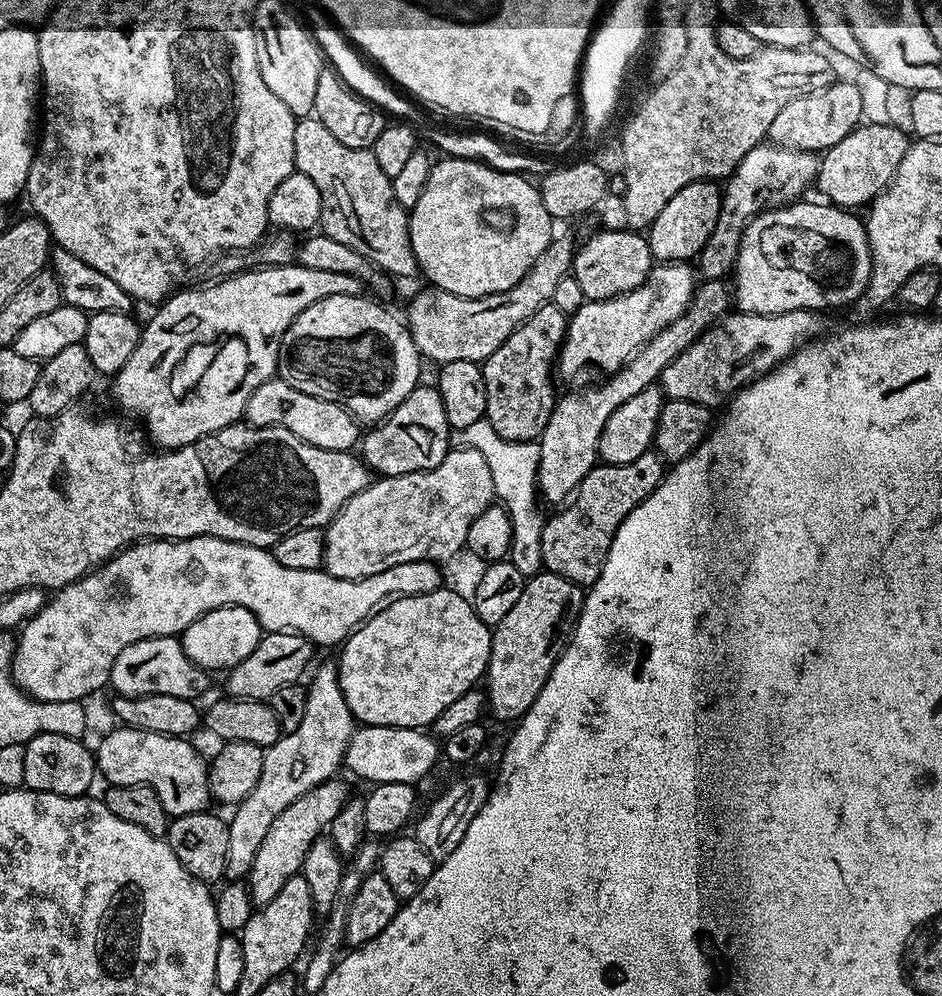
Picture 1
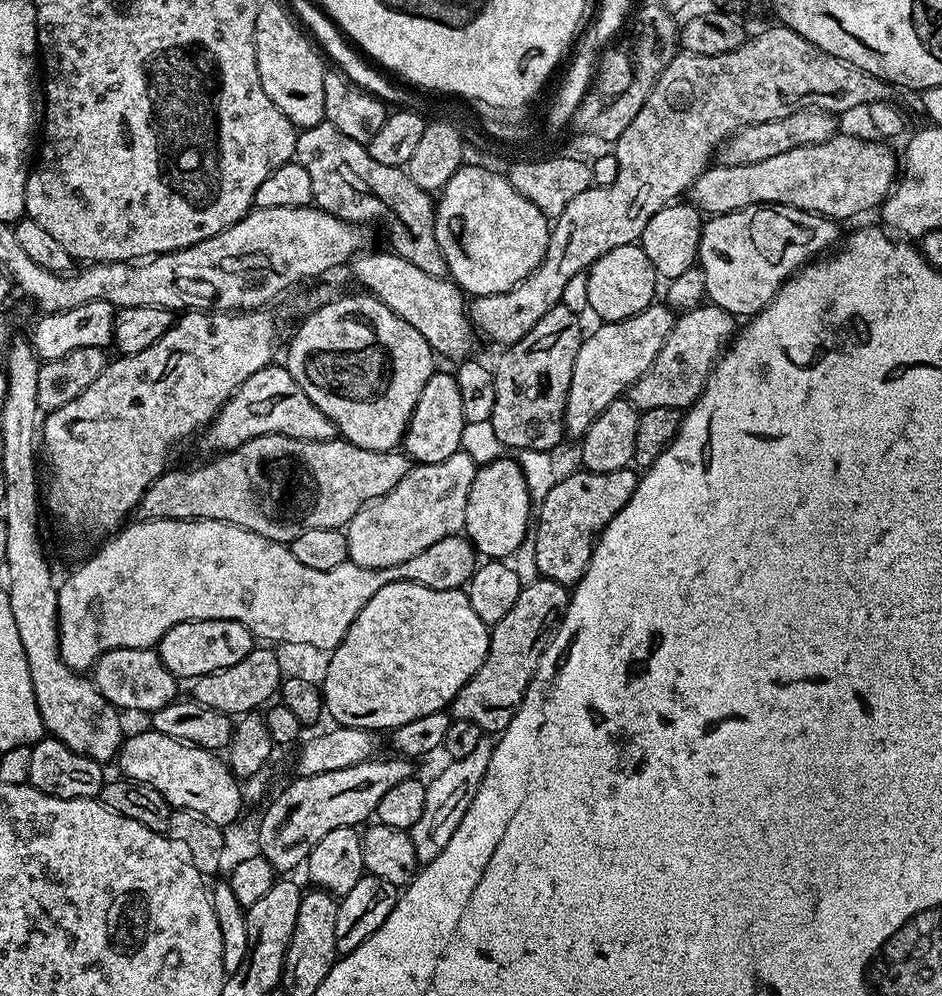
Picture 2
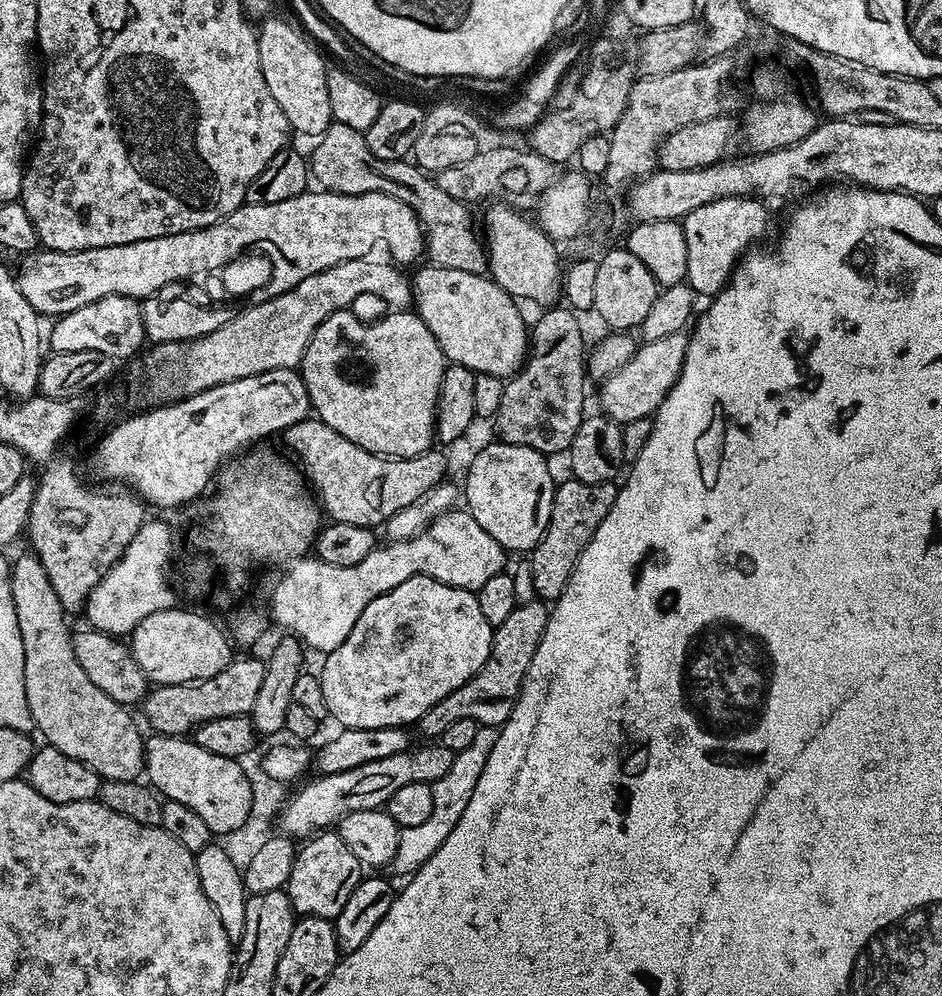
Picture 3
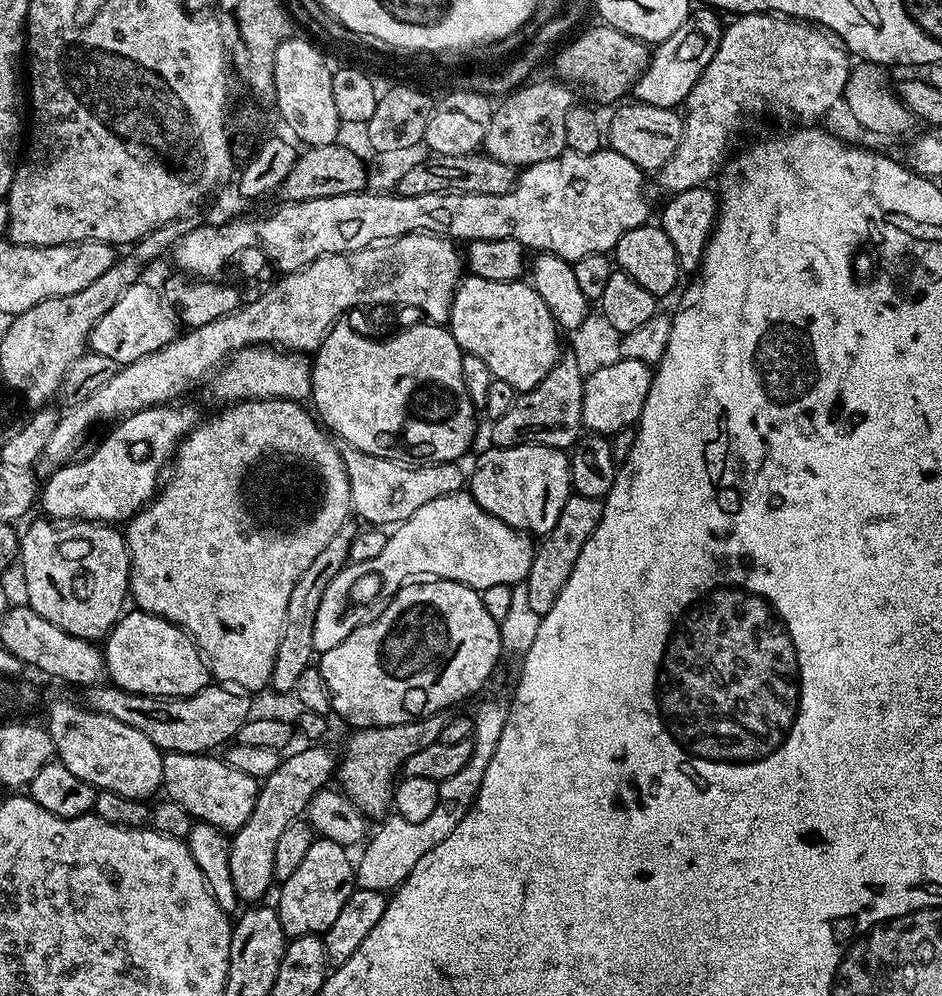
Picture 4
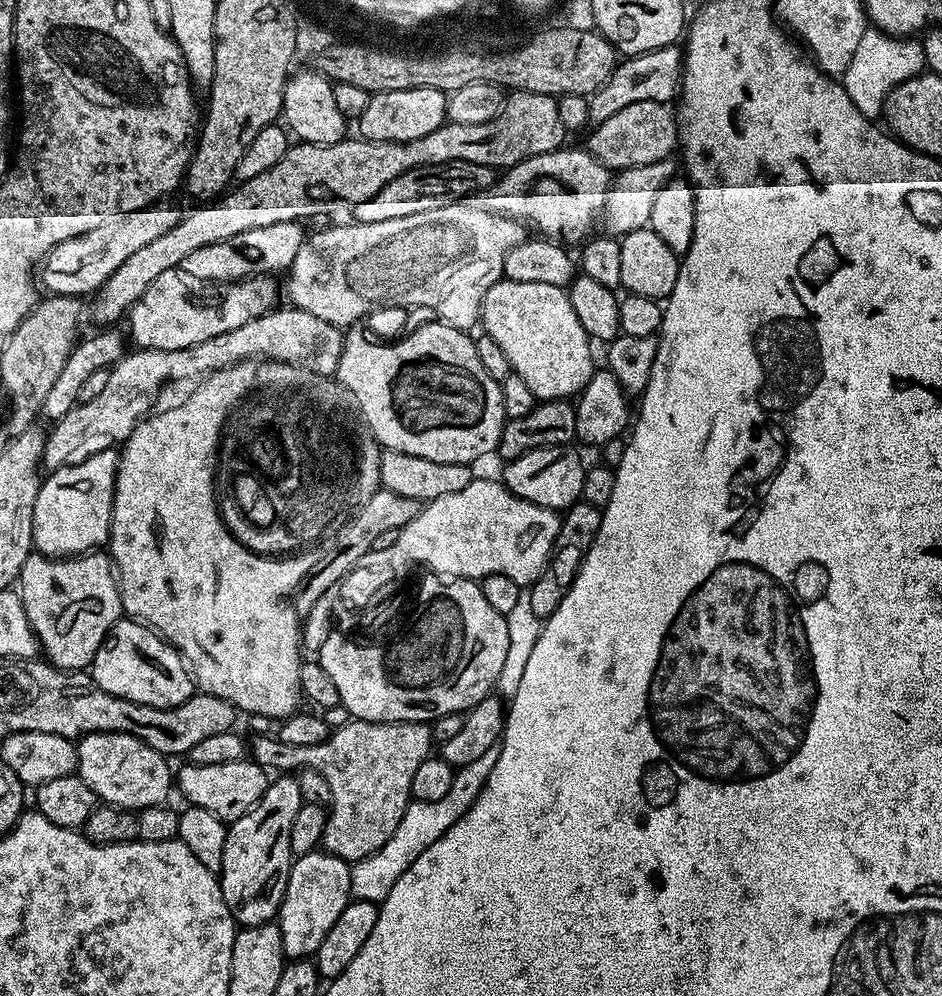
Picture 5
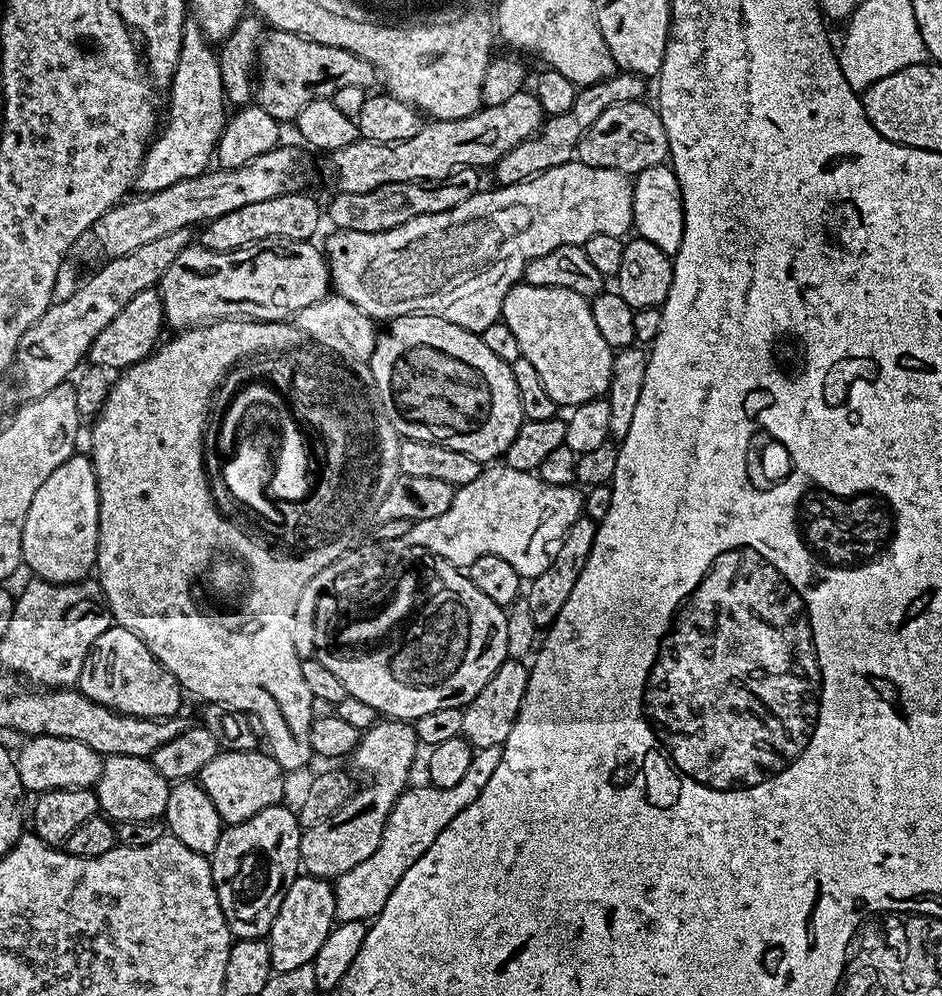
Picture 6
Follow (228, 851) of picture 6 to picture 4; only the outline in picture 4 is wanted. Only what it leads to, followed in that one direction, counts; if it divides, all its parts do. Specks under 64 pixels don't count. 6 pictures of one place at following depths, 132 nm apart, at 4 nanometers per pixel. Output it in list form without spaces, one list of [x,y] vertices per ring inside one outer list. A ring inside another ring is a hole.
[[[304,746],[293,756],[285,755],[280,765],[260,784],[260,793],[254,802],[250,818],[238,829],[230,840],[230,878],[234,878],[234,890],[244,902],[260,902],[274,884],[274,850],[278,837],[290,822],[301,819],[308,811],[310,798],[319,788],[329,787],[338,768],[338,756],[328,746]]]

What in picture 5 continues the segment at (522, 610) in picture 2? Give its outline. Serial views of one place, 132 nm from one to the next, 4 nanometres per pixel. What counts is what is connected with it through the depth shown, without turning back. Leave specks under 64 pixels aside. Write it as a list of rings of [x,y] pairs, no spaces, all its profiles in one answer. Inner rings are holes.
[[[358,719],[329,731],[328,738],[318,742],[318,746],[290,746],[290,742],[282,742],[275,735],[256,736],[250,740],[251,759],[261,764],[265,770],[273,770],[272,768],[276,767],[280,767],[280,770],[313,768],[322,774],[322,778],[326,778],[332,803],[324,821],[322,848],[323,851],[349,862],[366,858],[386,846],[386,842],[390,842],[390,834],[398,830],[398,822],[402,822],[402,814],[406,814],[412,800],[414,774],[433,748],[432,729],[427,723],[375,724],[369,720]]]

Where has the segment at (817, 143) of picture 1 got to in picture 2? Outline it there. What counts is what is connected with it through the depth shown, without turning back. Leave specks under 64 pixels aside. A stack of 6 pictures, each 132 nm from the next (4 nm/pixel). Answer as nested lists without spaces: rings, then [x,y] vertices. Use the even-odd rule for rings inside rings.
[[[803,108],[786,118],[774,118],[770,122],[747,124],[730,134],[714,149],[714,160],[722,166],[750,166],[750,162],[763,162],[765,158],[774,158],[777,154],[786,154],[786,150],[798,150],[798,146],[810,146],[829,140],[837,135],[837,117],[830,112]]]

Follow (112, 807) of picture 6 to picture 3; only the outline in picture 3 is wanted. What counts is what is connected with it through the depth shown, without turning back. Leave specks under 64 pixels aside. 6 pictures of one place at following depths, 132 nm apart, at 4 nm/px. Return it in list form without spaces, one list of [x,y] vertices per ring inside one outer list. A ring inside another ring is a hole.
[[[35,554],[20,556],[11,561],[12,577],[10,590],[14,594],[14,614],[18,614],[18,630],[22,634],[22,654],[24,655],[24,681],[26,682],[26,706],[30,706],[30,714],[35,731],[41,732],[47,743],[52,744],[69,758],[78,758],[90,770],[94,770],[101,781],[140,780],[144,772],[144,741],[140,736],[140,728],[132,721],[132,716],[125,705],[114,702],[110,694],[102,694],[94,682],[90,682],[90,674],[78,666],[78,658],[72,645],[73,633],[68,632],[66,613],[62,602],[58,602],[58,594],[54,594],[54,586],[50,586],[50,577],[42,570],[42,562]]]

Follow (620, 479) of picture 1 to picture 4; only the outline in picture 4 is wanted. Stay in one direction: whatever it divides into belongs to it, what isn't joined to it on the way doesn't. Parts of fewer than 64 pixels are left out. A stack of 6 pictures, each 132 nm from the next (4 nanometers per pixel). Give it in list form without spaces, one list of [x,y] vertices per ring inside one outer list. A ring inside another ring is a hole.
[[[572,494],[562,507],[562,512],[554,523],[554,528],[544,534],[539,543],[535,545],[528,579],[524,581],[526,594],[530,607],[534,609],[534,614],[545,616],[550,614],[550,610],[554,610],[554,602],[558,602],[558,594],[562,594],[562,586],[566,586],[566,582],[578,562],[578,554],[582,550],[582,546],[587,542],[589,536],[594,534],[603,513],[604,506],[601,501]]]

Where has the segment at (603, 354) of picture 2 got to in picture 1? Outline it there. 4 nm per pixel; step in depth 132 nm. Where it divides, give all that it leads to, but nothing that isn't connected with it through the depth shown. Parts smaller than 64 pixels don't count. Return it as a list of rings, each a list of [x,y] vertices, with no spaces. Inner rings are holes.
[[[704,280],[703,282],[697,283],[696,291],[688,308],[680,316],[674,318],[674,322],[670,322],[668,328],[663,328],[661,332],[654,334],[652,338],[646,341],[640,347],[639,352],[632,356],[620,371],[611,373],[607,379],[597,383],[595,386],[588,386],[583,390],[577,391],[575,394],[572,394],[576,396],[568,396],[561,404],[559,401],[553,407],[552,413],[550,414],[550,422],[546,422],[546,426],[542,430],[538,441],[540,445],[540,457],[538,458],[536,486],[539,499],[543,503],[545,500],[546,503],[552,504],[551,506],[559,506],[571,496],[575,488],[582,482],[582,478],[586,478],[586,474],[590,474],[590,470],[595,468],[598,463],[596,454],[597,440],[600,437],[602,426],[605,425],[606,418],[614,410],[618,410],[618,406],[622,406],[622,402],[626,402],[626,398],[634,398],[634,394],[653,387],[669,361],[676,358],[686,346],[692,344],[709,325],[721,320],[729,311],[729,308],[730,288],[724,280]]]

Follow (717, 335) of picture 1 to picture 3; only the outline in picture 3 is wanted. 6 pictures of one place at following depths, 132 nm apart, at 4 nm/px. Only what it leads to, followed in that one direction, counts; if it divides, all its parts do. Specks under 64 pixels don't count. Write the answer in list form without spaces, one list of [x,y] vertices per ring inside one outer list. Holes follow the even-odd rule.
[[[684,332],[670,334],[667,338],[643,341],[630,358],[630,362],[622,366],[622,370],[614,370],[614,374],[599,381],[599,411],[619,425],[633,422],[634,419],[651,417],[662,406],[666,394],[670,394],[674,382],[678,382],[682,362],[686,358],[687,345],[688,336]]]

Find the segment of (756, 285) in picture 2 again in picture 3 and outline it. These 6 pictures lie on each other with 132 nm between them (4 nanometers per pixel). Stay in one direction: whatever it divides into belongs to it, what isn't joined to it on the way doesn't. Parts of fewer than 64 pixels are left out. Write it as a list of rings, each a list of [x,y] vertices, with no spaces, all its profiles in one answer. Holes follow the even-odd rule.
[[[727,196],[714,202],[706,202],[706,206],[698,206],[698,210],[690,210],[690,214],[684,216],[682,223],[686,238],[686,282],[697,297],[717,296],[728,285],[732,271],[736,269],[740,259],[749,249],[761,243],[759,240],[768,232],[768,212],[760,204],[763,203],[751,196]]]

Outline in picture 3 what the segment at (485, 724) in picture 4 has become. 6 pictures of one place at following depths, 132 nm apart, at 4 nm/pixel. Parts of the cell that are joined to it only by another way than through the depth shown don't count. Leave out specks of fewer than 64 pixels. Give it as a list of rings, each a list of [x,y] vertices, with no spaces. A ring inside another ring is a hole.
[[[481,726],[478,735],[472,739],[466,750],[455,753],[450,762],[450,770],[442,774],[432,783],[434,794],[434,811],[430,818],[422,822],[422,826],[410,826],[400,829],[398,838],[398,854],[394,854],[390,868],[403,878],[411,877],[413,872],[426,863],[433,854],[446,842],[450,830],[458,826],[458,818],[462,818],[462,810],[466,810],[466,802],[474,795],[474,786],[478,786],[478,778],[482,778],[482,770],[486,770],[486,758],[490,758],[490,750],[494,750],[494,742],[498,742],[498,731],[492,726]]]

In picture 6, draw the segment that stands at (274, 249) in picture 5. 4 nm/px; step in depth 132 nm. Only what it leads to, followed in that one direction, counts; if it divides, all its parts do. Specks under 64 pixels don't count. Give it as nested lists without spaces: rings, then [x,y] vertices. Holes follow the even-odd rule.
[[[304,190],[284,192],[274,198],[266,198],[266,202],[250,202],[250,206],[242,206],[242,210],[230,210],[230,214],[222,214],[222,218],[211,220],[203,225],[199,243],[210,250],[229,252],[235,248],[247,248],[261,242],[277,240],[312,240],[320,228],[322,220],[322,204]]]

